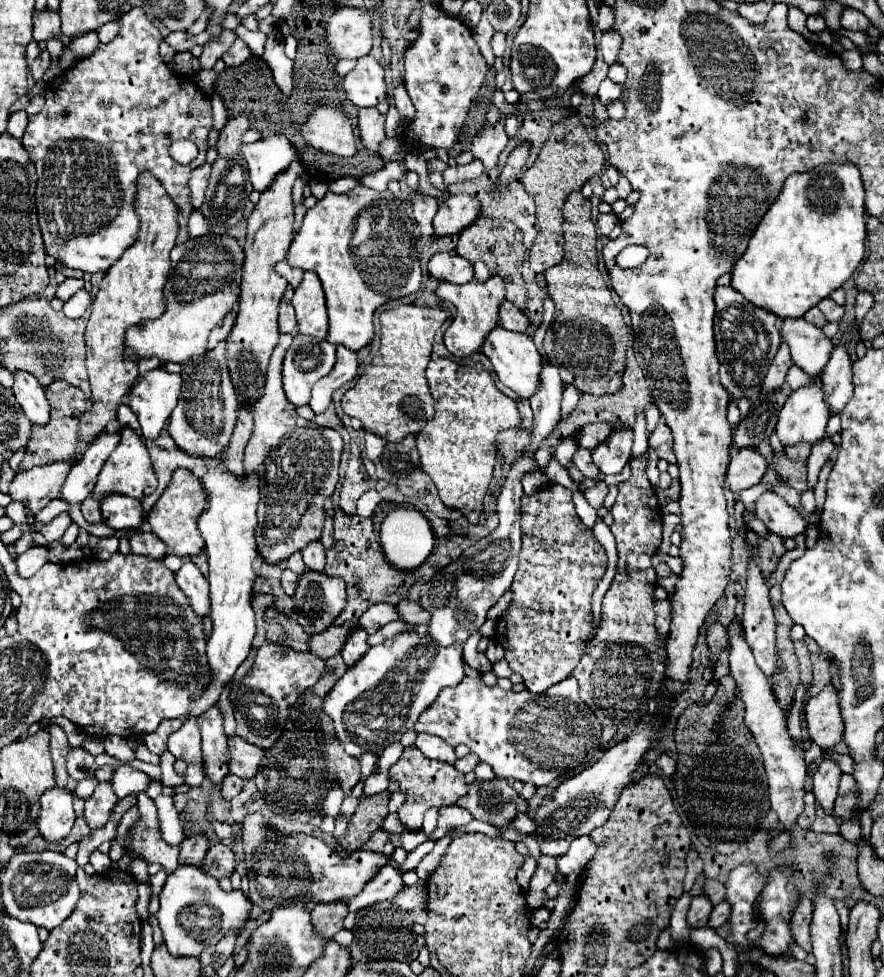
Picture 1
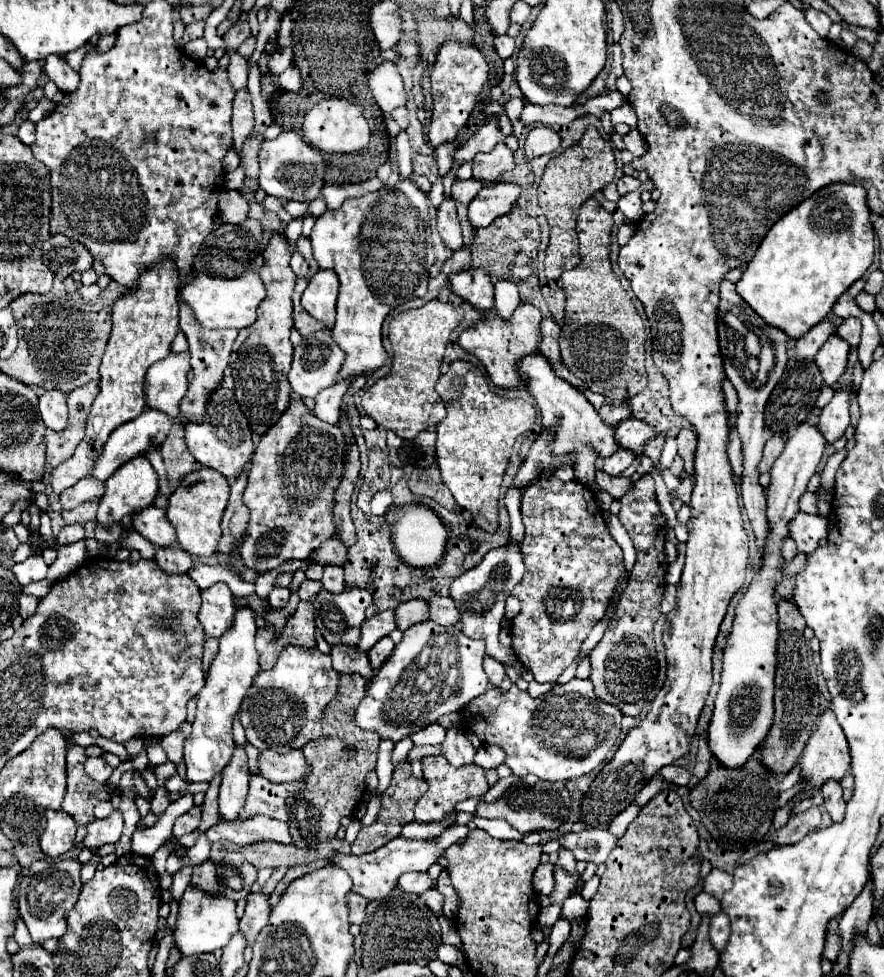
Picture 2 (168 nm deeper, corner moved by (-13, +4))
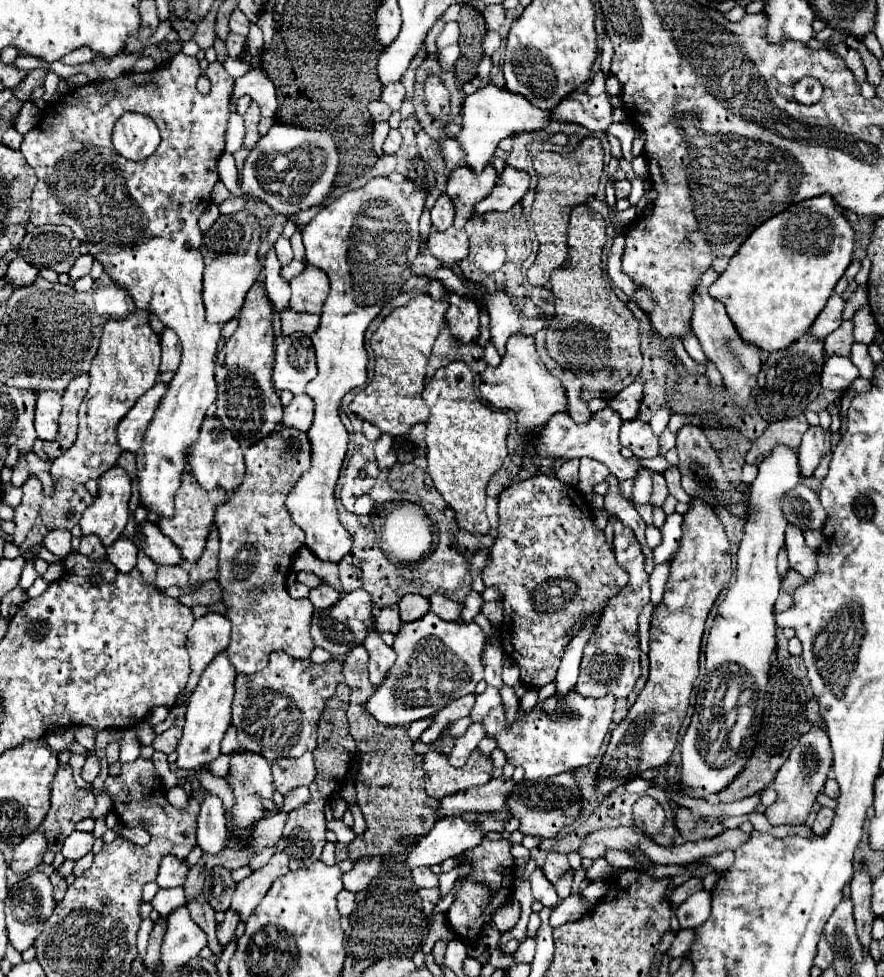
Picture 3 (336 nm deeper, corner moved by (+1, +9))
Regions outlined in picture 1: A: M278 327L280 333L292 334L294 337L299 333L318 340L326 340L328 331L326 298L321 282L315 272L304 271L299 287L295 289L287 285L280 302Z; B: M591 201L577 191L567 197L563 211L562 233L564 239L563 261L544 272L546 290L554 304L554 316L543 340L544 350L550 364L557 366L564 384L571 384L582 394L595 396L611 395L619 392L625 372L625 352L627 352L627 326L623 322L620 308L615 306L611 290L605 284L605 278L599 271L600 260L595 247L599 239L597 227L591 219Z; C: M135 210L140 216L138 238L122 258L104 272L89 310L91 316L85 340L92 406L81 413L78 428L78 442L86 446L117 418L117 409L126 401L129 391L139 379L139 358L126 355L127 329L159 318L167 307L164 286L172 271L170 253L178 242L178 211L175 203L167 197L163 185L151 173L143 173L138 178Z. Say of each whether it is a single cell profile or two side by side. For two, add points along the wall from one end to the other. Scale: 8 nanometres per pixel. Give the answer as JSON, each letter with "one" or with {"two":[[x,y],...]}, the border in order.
{"A":{"two":[[294,289],[290,304],[295,314],[299,332]]},"B":"one","C":"one"}

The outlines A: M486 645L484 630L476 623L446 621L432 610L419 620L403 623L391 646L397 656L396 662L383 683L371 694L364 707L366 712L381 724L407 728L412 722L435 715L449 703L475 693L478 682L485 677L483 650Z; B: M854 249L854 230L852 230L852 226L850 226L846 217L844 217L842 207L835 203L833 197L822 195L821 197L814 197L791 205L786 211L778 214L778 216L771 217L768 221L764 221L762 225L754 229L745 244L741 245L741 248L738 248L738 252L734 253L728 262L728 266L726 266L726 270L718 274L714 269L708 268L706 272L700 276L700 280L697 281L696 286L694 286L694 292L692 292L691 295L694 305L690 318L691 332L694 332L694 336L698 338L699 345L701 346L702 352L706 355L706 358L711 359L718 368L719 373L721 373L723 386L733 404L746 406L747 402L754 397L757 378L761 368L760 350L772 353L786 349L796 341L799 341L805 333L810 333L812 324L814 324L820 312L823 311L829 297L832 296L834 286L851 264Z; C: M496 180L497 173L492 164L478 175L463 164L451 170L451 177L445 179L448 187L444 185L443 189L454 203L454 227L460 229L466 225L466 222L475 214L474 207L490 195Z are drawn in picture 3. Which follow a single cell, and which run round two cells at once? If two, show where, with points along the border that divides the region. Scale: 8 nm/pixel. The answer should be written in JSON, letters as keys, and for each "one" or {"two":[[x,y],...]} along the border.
{"A":"one","B":{"two":[[719,274],[709,285],[708,292],[723,306],[737,334],[759,350]]},"C":"one"}

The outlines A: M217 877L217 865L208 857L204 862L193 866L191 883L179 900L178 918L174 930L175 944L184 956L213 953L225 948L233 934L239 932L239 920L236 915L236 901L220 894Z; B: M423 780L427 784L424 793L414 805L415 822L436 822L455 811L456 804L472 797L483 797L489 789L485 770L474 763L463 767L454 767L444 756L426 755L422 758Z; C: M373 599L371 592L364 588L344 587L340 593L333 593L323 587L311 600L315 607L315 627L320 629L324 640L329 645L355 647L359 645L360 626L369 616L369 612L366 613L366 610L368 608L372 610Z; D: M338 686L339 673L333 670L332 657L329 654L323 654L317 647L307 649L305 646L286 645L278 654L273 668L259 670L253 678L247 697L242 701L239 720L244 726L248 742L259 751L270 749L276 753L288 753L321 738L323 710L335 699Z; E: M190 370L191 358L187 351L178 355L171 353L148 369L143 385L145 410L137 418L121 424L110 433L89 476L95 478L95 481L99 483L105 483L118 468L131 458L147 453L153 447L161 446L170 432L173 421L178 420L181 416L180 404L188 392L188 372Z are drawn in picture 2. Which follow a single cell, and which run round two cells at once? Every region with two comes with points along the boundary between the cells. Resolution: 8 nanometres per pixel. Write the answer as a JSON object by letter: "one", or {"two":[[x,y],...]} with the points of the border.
{"A":{"two":[[190,883],[206,892],[218,893]]},"B":"one","C":"one","D":"one","E":{"two":[[145,408],[162,411],[173,420]]}}

